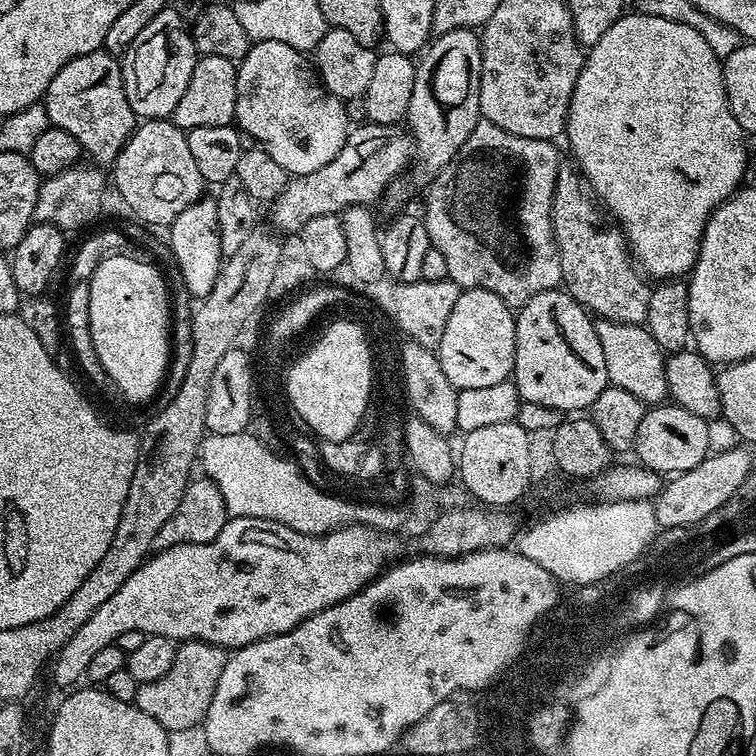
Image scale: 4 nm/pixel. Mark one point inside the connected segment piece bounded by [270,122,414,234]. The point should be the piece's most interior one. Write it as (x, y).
(373, 155)

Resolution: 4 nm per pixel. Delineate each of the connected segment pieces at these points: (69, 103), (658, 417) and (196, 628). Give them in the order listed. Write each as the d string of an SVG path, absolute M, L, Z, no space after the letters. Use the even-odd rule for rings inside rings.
M103 50L82 54L66 62L66 66L50 78L42 103L49 125L66 130L66 134L74 134L81 149L89 156L87 159L96 166L112 166L138 125L136 111L126 98L121 61Z
M665 402L649 407L642 422L638 422L634 441L635 459L651 472L661 474L694 470L694 466L698 466L709 455L708 428L709 421L698 418L698 414L690 414L690 410L682 410L682 406L677 404Z
M233 516L226 522L226 526L222 526L222 530L218 530L218 538L214 538L210 542L179 544L159 549L155 554L149 555L148 559L138 566L138 570L134 570L134 574L130 574L130 578L126 578L126 582L122 582L122 586L118 586L116 593L111 598L106 598L106 602L102 602L102 606L98 606L98 610L94 610L94 614L90 614L88 621L82 622L82 627L74 634L74 638L70 638L70 642L61 646L50 664L52 680L58 687L64 688L63 690L79 685L85 679L84 671L86 666L90 666L94 654L98 654L98 650L102 650L102 646L116 643L117 638L126 630L142 630L145 636L161 636L177 642L201 640L207 644L216 644L225 650L244 648L247 644L253 644L259 640L270 640L273 636L288 632L294 626L298 626L314 613L326 610L330 606L350 598L358 590L365 588L371 580L375 580L385 568L393 562L399 561L401 556L400 540L396 534L381 532L379 528L371 528L368 524L346 524L343 528L333 528L331 532L325 532L323 536L307 536L298 530L290 530L290 526L266 518Z

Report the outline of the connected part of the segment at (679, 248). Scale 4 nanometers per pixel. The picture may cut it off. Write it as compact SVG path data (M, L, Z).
M641 14L633 15L621 16L618 22L614 22L614 26L610 26L610 30L606 30L606 34L602 34L602 38L598 38L598 42L592 48L587 49L582 74L578 74L578 82L574 86L574 94L570 98L566 141L568 140L568 148L572 151L573 158L577 160L575 163L578 165L580 175L584 177L587 187L594 193L595 199L609 213L612 211L616 215L617 221L615 220L615 223L624 233L625 241L635 263L649 277L680 278L691 273L693 266L696 265L702 234L710 214L723 200L733 196L737 188L745 183L744 171L748 168L748 148L744 145L746 134L738 126L738 118L734 118L728 105L724 89L724 64L714 54L714 51L710 50L710 45L702 34L688 25L683 25L682 22L667 21L666 18Z

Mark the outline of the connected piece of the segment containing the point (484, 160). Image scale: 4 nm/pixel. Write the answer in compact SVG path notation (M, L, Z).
M481 119L480 123L474 126L470 138L466 138L466 142L462 142L458 154L454 154L454 158L450 158L448 165L432 179L431 184L427 185L428 197L424 200L424 212L422 211L424 225L430 234L432 247L437 248L442 253L442 258L446 262L448 279L453 280L462 290L466 288L490 290L494 294L498 294L498 298L502 298L502 302L506 302L509 308L519 310L534 294L555 288L561 283L556 231L552 225L554 186L558 178L558 170L562 166L560 152L555 148L556 146L550 140L518 138L518 134L506 134L506 130L502 130L502 126L494 126L488 120Z

